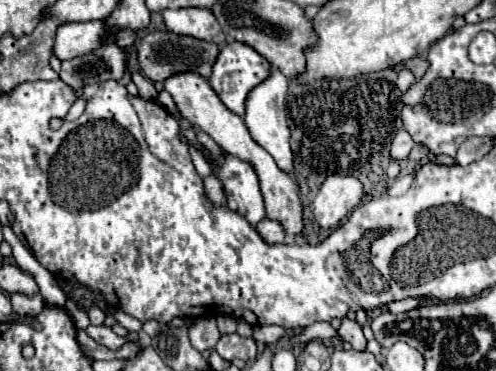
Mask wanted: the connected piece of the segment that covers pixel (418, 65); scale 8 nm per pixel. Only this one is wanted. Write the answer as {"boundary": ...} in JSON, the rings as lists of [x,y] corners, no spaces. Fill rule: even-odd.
{"boundary":[[[413,57],[413,59],[409,59],[409,61],[401,63],[401,65],[395,65],[395,69],[411,69],[415,79],[419,81],[425,75],[425,71],[427,71],[427,61],[421,59],[421,57]]]}

